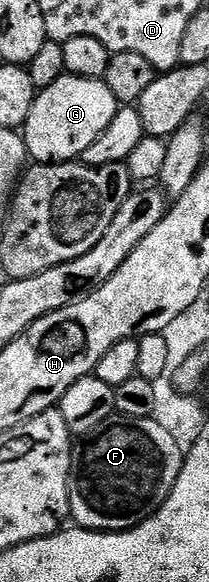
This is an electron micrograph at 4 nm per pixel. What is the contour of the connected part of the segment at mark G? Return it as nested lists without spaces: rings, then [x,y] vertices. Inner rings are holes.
[[[66,75],[40,90],[23,126],[25,152],[37,163],[73,163],[115,119],[119,102],[104,80]]]

